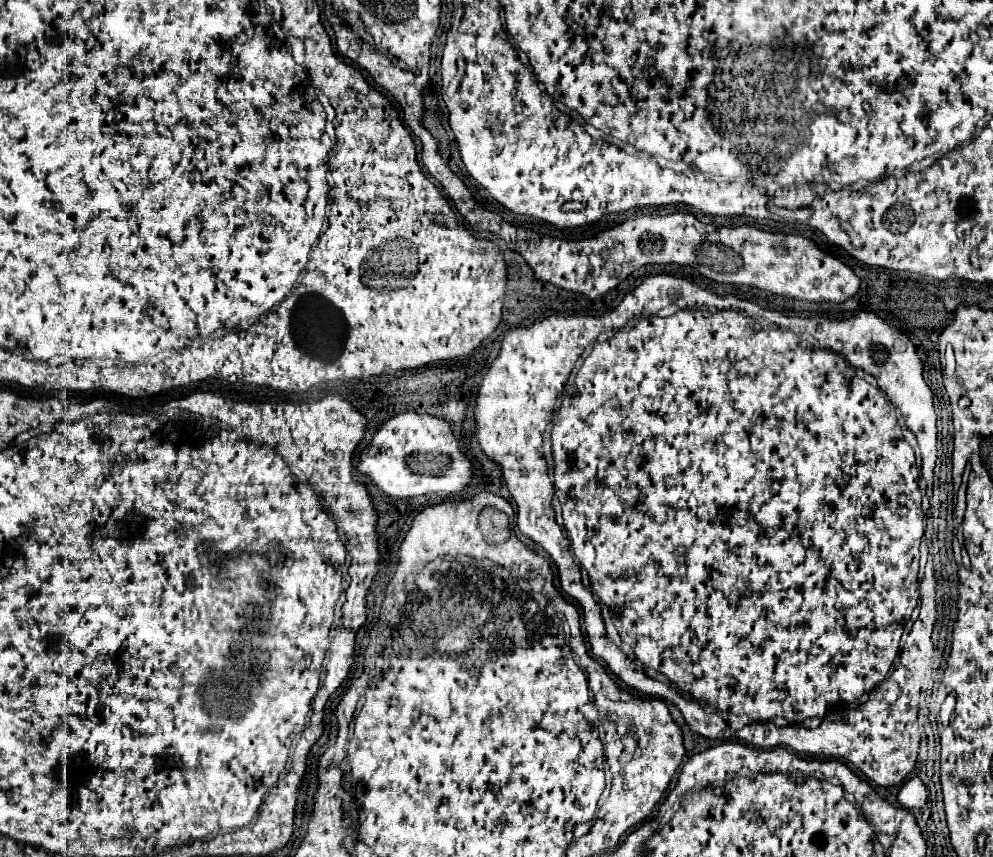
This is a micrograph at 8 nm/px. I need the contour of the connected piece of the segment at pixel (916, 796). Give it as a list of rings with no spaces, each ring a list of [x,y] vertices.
[[[913,776],[909,780],[903,782],[903,786],[899,788],[897,792],[897,802],[903,806],[903,808],[919,808],[919,806],[925,806],[927,804],[927,788],[925,784]]]

